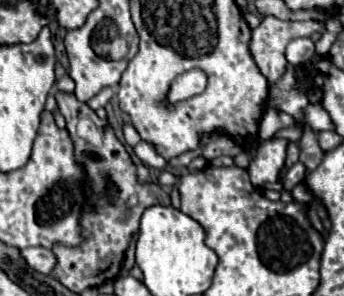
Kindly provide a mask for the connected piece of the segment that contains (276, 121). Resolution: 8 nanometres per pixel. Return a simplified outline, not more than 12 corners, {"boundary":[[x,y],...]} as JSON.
{"boundary":[[270,108],[258,124],[258,136],[270,140],[276,130],[294,126],[282,110]]}

